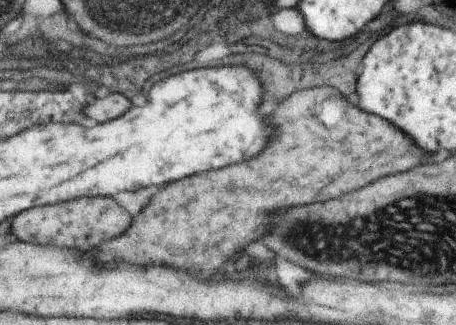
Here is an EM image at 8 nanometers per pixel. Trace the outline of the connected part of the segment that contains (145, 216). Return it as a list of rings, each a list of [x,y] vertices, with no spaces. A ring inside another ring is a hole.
[[[333,86],[293,92],[267,115],[267,121],[275,125],[275,133],[263,153],[243,163],[165,185],[149,199],[141,217],[133,219],[127,235],[101,243],[91,251],[95,259],[105,265],[131,263],[141,267],[169,265],[173,259],[169,267],[177,263],[177,269],[187,269],[187,273],[195,271],[195,277],[207,279],[223,267],[225,259],[239,259],[243,245],[263,237],[277,211],[337,199],[361,189],[373,179],[411,169],[425,157],[421,149],[405,149],[409,141],[403,135],[395,133],[375,115],[363,113],[361,108],[348,103]],[[375,159],[377,163],[373,163]]]

